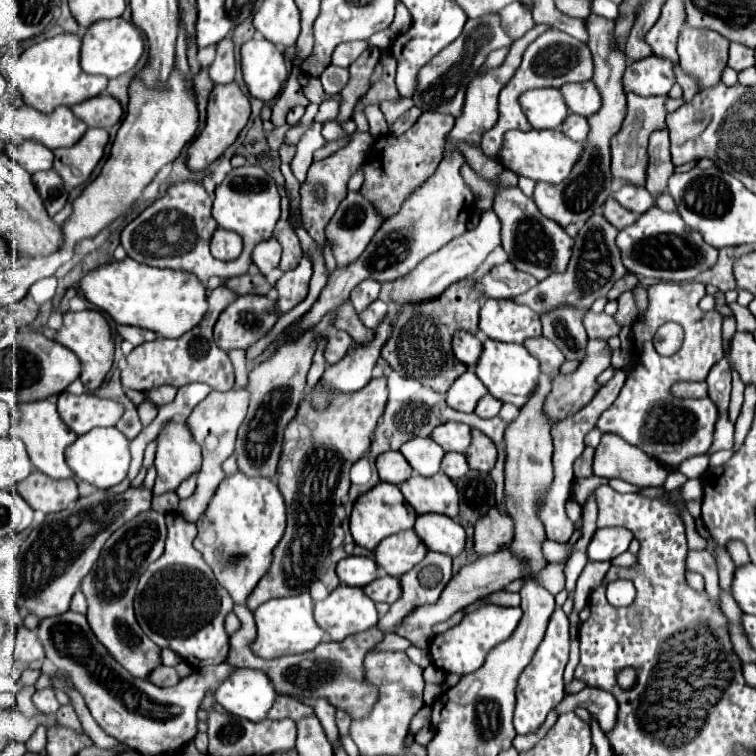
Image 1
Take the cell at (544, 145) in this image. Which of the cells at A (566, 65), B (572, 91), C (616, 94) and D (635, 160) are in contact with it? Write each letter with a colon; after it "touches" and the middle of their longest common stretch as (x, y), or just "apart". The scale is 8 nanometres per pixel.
A: touches (506, 133)
B: apart
C: touches (568, 175)
D: apart

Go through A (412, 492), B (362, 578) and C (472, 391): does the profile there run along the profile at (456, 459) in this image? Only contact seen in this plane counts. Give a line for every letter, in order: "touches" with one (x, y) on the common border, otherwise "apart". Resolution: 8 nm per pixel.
A: touches (447, 476)
B: apart
C: apart

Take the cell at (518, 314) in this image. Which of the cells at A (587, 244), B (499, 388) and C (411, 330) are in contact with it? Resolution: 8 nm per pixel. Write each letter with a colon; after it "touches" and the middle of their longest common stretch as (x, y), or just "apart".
A: touches (525, 304)
B: touches (504, 341)
C: touches (479, 312)

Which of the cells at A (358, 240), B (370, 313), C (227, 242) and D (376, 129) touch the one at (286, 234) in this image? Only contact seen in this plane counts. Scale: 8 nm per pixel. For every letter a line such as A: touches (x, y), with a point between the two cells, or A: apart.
A: apart
B: apart
C: apart
D: apart

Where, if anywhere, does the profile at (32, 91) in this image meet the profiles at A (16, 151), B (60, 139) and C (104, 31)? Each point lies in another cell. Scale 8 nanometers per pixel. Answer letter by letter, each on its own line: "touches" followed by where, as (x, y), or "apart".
A: apart
B: touches (50, 111)
C: touches (82, 67)

